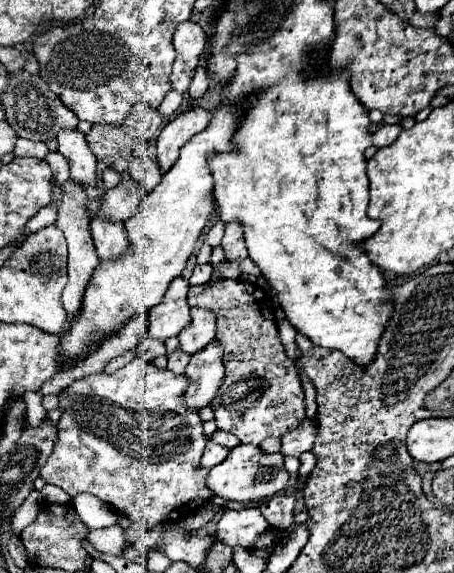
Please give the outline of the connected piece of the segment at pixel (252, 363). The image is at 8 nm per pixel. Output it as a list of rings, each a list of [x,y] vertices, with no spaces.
[[[211,279],[203,285],[191,287],[189,305],[215,311],[215,341],[223,343],[223,387],[229,393],[229,403],[211,403],[217,427],[237,435],[241,443],[249,445],[259,445],[267,437],[281,437],[295,429],[305,417],[305,393],[301,387],[301,377],[279,339],[269,295],[261,287],[247,281]]]

